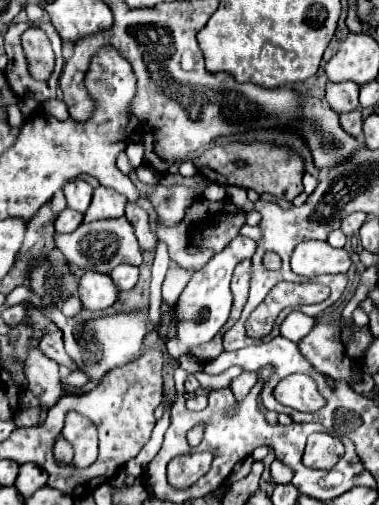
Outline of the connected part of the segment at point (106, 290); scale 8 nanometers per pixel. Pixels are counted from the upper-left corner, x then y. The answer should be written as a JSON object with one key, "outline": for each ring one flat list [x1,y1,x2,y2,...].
{"outline":[[85,271,85,275,79,281,79,299,85,309,107,309,117,299,117,287,105,273]]}

